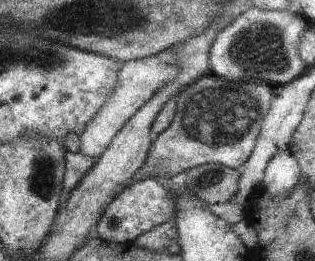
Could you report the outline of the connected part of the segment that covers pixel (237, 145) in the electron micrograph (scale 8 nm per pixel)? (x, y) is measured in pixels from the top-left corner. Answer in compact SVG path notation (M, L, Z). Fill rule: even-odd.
M212 72L203 74L178 94L171 124L151 143L147 160L132 182L149 177L166 181L180 172L207 163L240 170L247 162L259 136L263 114L269 108L271 90L265 84L229 82L215 76Z

